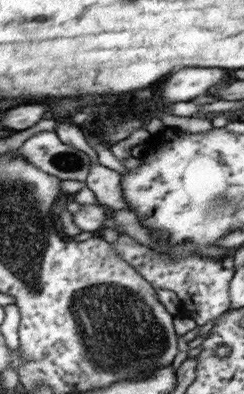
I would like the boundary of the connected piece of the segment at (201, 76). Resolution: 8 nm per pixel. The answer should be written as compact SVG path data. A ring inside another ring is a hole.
M187 67L167 77L161 87L161 99L163 101L189 101L195 95L201 95L211 85L219 83L223 79L223 71L215 67Z

